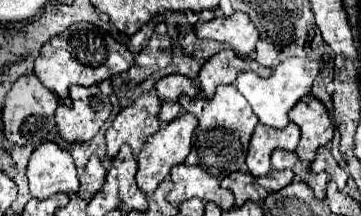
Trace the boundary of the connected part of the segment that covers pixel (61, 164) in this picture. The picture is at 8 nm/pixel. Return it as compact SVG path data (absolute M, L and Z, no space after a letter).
M41 143L27 165L29 191L35 199L49 199L55 193L73 195L79 189L77 169L69 151L55 143Z

